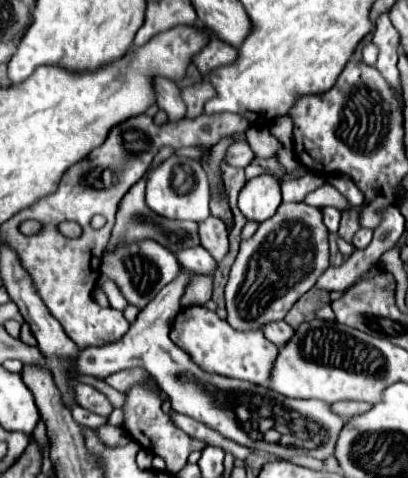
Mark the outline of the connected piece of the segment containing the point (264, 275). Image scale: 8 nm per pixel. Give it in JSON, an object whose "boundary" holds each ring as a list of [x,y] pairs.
{"boundary":[[[304,202],[280,204],[278,212],[270,220],[264,220],[258,226],[256,234],[244,240],[240,246],[236,262],[230,270],[228,284],[224,288],[228,324],[234,330],[248,332],[248,330],[262,330],[268,322],[282,320],[292,308],[292,304],[314,286],[314,282],[326,268],[328,268],[328,230],[322,222],[322,212]]]}

